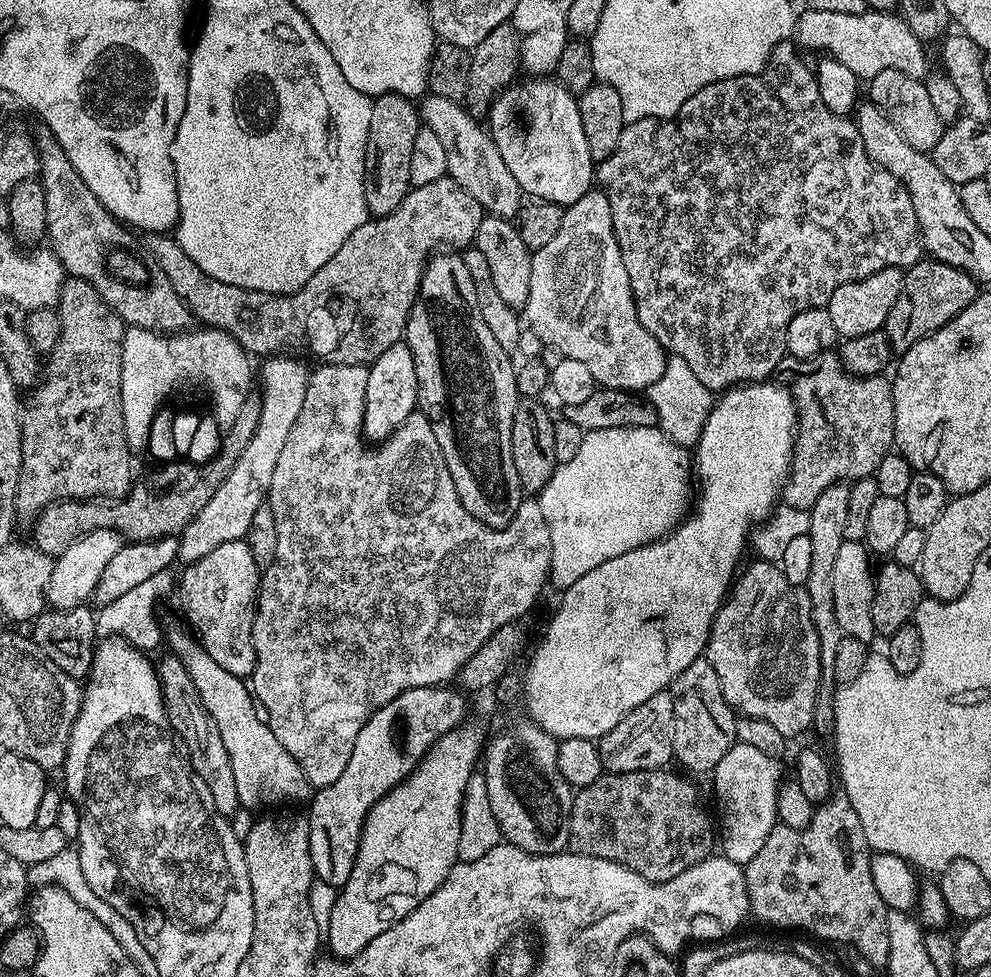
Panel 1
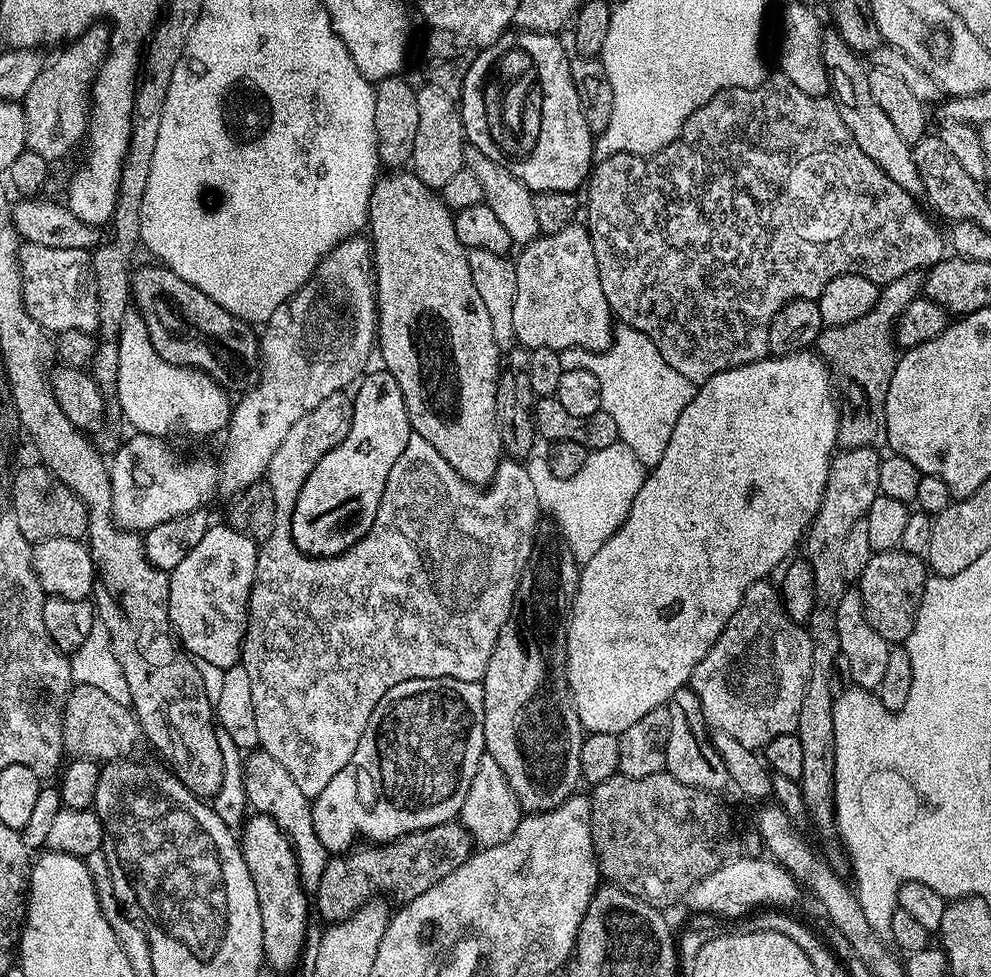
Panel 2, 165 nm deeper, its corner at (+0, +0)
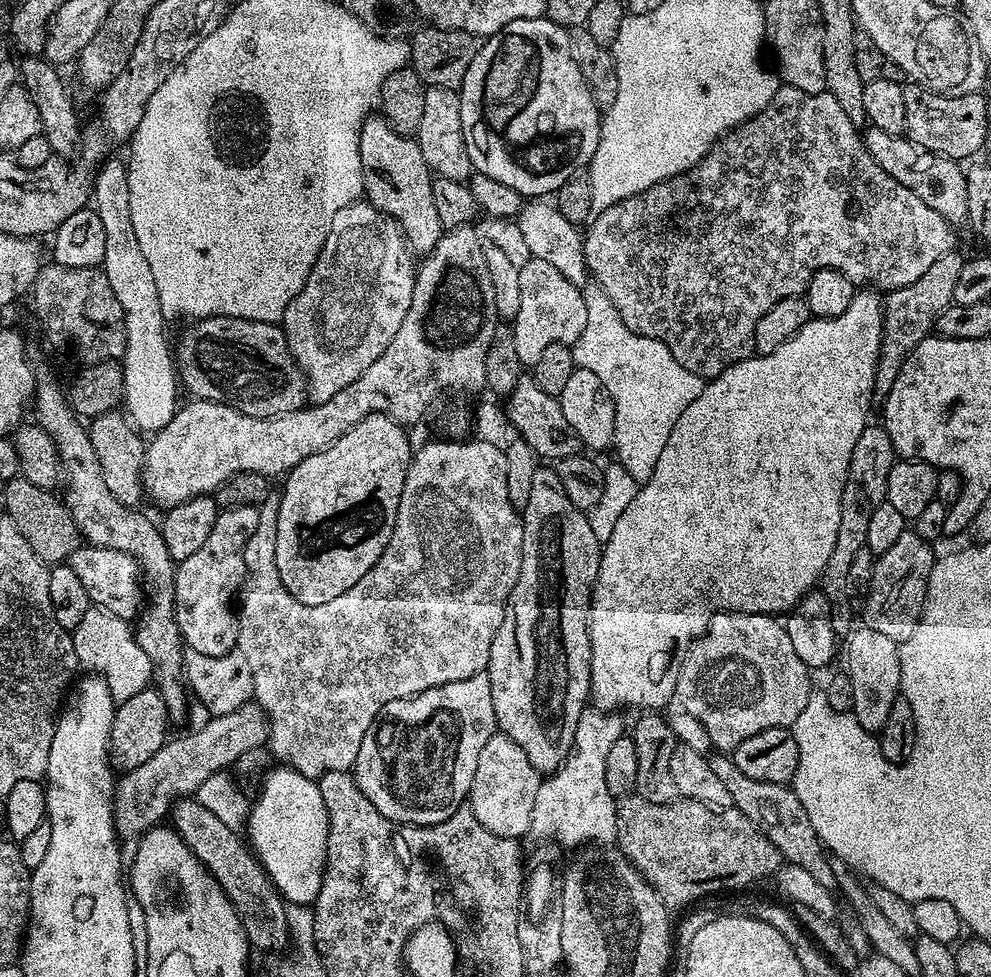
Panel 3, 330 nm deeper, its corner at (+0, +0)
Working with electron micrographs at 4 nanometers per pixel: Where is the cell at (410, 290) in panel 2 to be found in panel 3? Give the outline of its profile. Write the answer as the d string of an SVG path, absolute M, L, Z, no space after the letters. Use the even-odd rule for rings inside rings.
M369 118L364 121L360 131L358 150L362 154L362 178L367 203L398 221L400 229L404 231L404 241L413 253L432 252L446 229L434 207L434 176L426 158L422 158L420 141L411 135L395 132L383 118Z

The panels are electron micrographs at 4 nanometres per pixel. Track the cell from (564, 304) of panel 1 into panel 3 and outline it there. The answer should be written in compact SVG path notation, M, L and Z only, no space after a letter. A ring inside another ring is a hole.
M528 259L522 266L520 279L522 303L518 305L518 314L511 325L514 334L514 346L518 350L518 358L525 366L538 362L542 350L551 344L572 343L582 334L582 326L586 326L586 302L581 289L571 284L550 262Z

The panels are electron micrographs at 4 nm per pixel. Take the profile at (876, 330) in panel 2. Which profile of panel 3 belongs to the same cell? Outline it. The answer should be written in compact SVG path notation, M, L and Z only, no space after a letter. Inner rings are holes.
M953 250L942 254L922 278L910 282L910 286L902 286L887 293L884 301L884 333L880 343L880 362L876 366L875 395L883 398L890 394L890 386L894 386L894 378L898 378L898 370L902 370L904 359L926 339L933 335L936 319L946 306L952 304L954 286L958 286L958 278L962 274L965 257L959 256L959 251Z

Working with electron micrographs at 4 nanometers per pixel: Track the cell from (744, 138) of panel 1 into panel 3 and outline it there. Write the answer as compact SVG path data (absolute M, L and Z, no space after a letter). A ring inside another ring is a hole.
M782 86L774 98L770 98L770 106L766 106L766 110L721 136L720 141L683 176L673 176L671 180L664 180L642 194L610 206L610 210L593 215L583 233L584 267L587 275L600 284L602 290L606 290L606 298L614 302L618 314L622 314L622 322L626 322L630 330L662 342L670 354L678 358L678 363L690 370L690 374L711 378L752 357L756 351L754 326L758 326L758 318L762 318L762 314L766 314L774 302L782 302L782 298L803 296L810 278L818 270L839 268L857 286L867 286L872 290L884 288L885 293L893 292L922 278L922 274L926 274L926 270L930 270L930 266L934 266L942 254L957 247L956 236L952 232L955 232L953 225L942 218L938 210L930 210L930 206L926 206L926 202L922 202L914 190L906 190L902 182L894 182L894 178L890 178L890 174L886 174L886 170L882 170L882 166L870 158L857 125L846 118L846 110L842 110L838 98L834 98L827 90L806 94L802 90Z

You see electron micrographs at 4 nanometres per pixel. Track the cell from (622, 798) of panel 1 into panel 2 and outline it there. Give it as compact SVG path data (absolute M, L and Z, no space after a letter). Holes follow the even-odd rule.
M667 771L658 774L650 774L646 778L630 778L629 776L614 775L606 782L595 785L591 789L590 799L592 802L592 845L596 851L596 865L600 867L600 875L609 885L626 890L634 898L644 900L654 908L667 909L667 904L676 904L685 899L688 891L694 885L700 884L704 878L714 874L733 855L732 852L732 816L728 813L728 808L723 804L721 797L714 792L704 792L694 786L688 786L683 782L678 782Z

